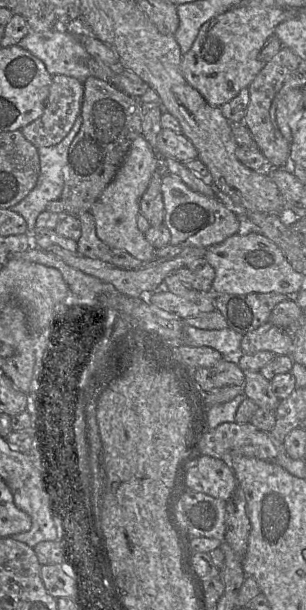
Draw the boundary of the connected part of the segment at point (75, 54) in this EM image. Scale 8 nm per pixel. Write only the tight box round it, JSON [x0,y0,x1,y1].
[18,20,91,83]

